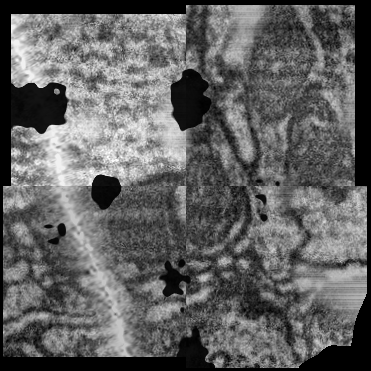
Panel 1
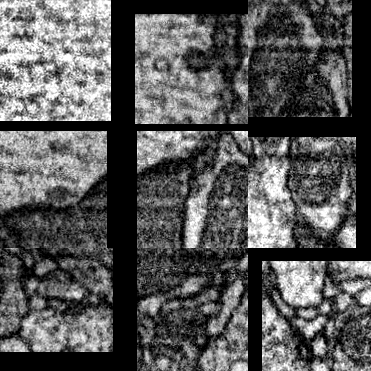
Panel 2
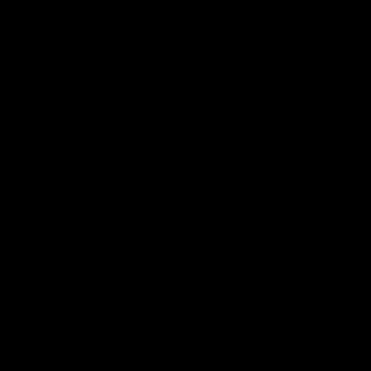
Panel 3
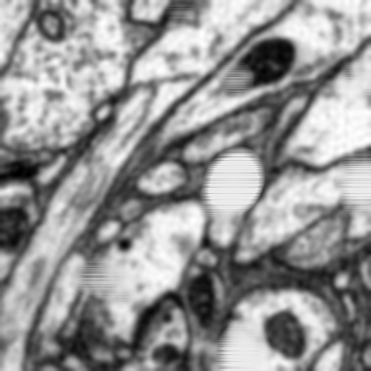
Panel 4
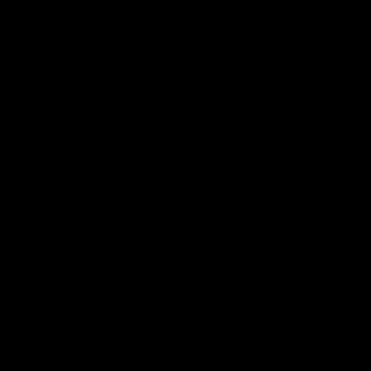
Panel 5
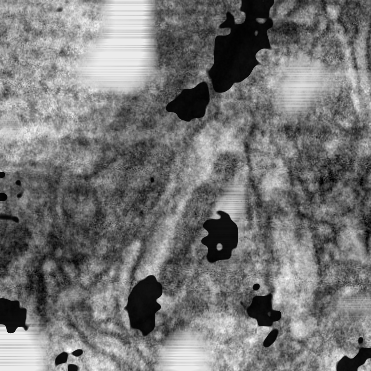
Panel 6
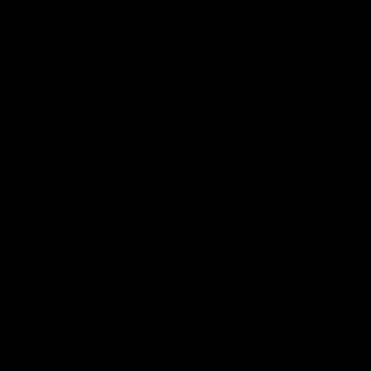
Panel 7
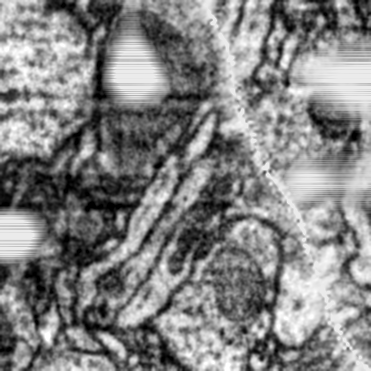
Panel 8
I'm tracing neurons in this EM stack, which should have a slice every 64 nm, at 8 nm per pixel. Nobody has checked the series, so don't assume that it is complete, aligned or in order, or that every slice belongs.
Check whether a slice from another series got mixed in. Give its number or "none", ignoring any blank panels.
4

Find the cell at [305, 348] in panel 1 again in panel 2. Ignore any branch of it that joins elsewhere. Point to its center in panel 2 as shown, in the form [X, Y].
[320, 368]

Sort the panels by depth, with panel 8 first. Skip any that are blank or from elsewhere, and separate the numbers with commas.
8, 6, 2, 1

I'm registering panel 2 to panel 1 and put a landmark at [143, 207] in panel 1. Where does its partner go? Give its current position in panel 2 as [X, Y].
[156, 236]

